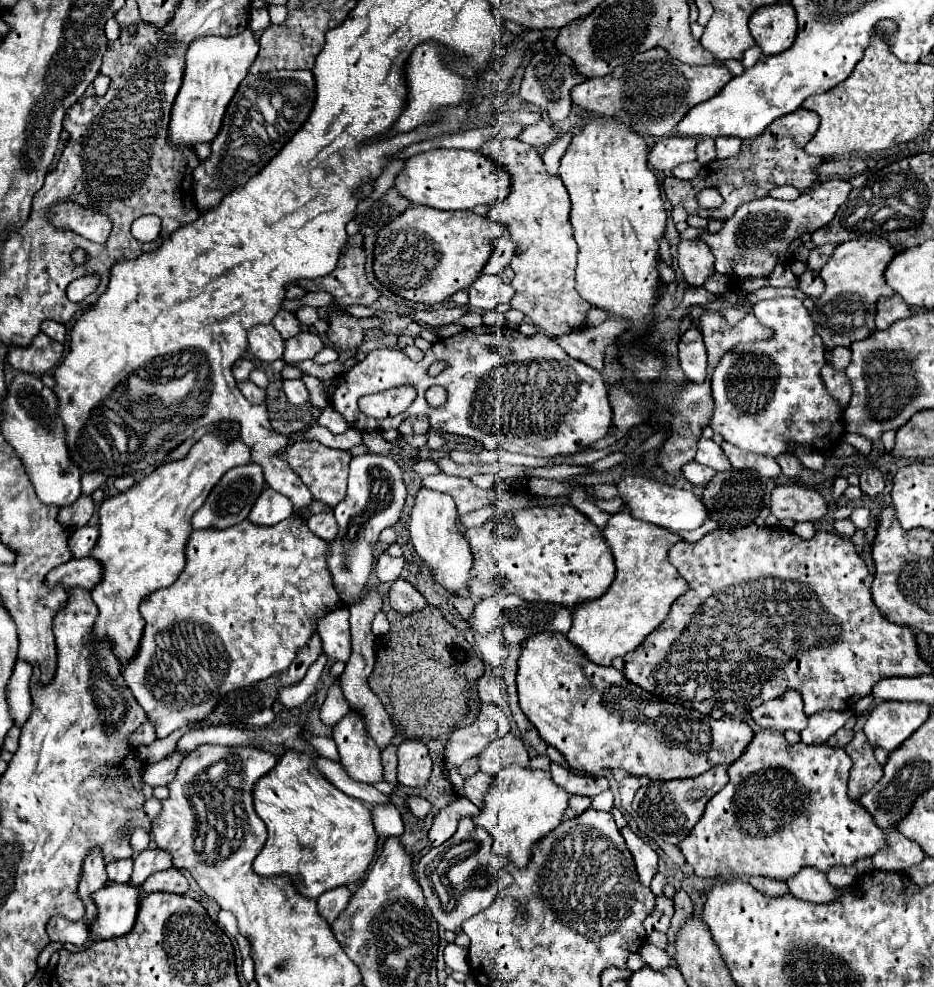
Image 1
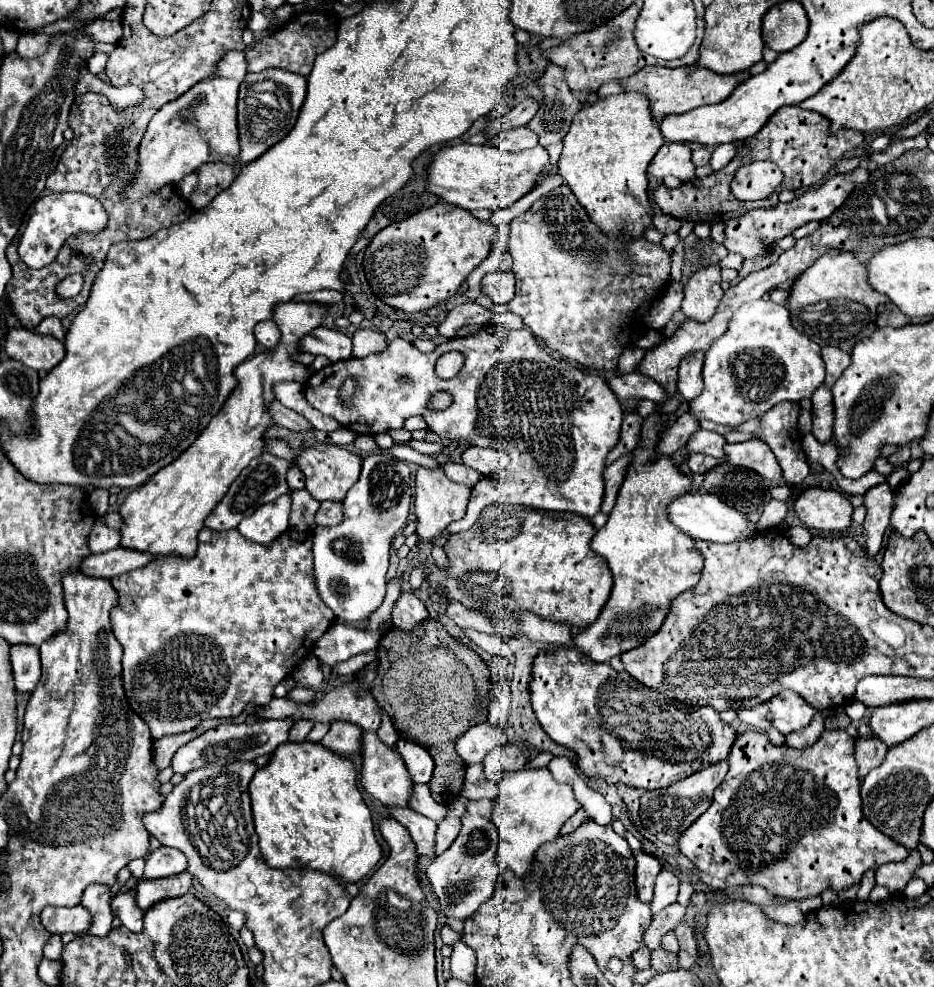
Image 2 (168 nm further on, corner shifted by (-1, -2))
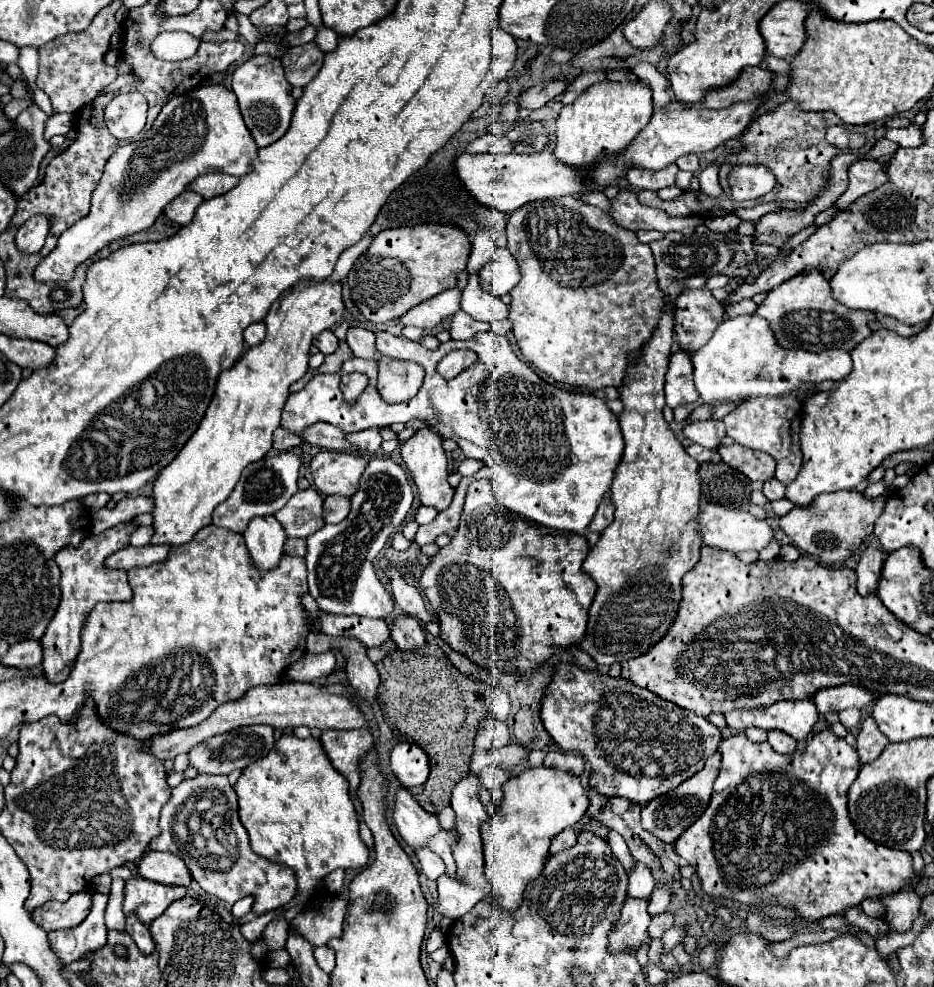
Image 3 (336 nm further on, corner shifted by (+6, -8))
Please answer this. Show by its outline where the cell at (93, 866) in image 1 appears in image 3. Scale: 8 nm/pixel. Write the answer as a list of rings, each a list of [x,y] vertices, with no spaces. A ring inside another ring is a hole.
[[[92,893],[92,907],[88,917],[72,929],[60,929],[48,933],[50,949],[58,957],[60,963],[70,965],[72,961],[80,959],[88,951],[96,951],[104,947],[106,941],[106,925],[104,925],[104,909],[108,903],[108,895]]]

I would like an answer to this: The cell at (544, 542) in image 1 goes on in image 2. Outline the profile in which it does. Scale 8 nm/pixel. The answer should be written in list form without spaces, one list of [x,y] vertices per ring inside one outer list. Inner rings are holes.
[[[495,503],[481,511],[471,529],[449,535],[449,541],[445,543],[449,567],[441,569],[433,565],[427,583],[437,595],[445,595],[449,601],[459,601],[469,609],[479,609],[481,613],[487,613],[487,607],[495,605],[515,617],[529,611],[537,617],[565,623],[569,627],[589,627],[599,617],[613,587],[607,563],[589,547],[593,535],[595,527],[591,521],[575,513],[543,513],[521,505]]]

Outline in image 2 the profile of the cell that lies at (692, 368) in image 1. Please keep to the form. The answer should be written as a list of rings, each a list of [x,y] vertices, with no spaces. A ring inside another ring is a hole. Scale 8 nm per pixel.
[[[703,351],[689,353],[687,357],[683,357],[683,361],[679,365],[677,391],[685,401],[693,401],[703,391],[703,377],[701,377],[703,357],[705,357]]]

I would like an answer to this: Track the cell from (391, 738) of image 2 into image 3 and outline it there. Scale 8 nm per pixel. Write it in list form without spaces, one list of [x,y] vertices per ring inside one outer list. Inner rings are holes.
[[[310,631],[308,633],[308,653],[312,653],[312,647],[318,647],[322,651],[328,649],[340,649],[346,655],[348,667],[348,683],[354,689],[354,693],[368,701],[374,703],[376,699],[376,687],[380,683],[378,671],[374,663],[366,657],[366,647],[358,639],[348,639],[348,637],[328,637],[320,631]]]

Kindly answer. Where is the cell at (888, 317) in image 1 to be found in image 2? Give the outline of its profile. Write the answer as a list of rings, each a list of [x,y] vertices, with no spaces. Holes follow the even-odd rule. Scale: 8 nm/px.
[[[885,303],[877,309],[877,325],[879,327],[905,327],[907,323],[911,323],[911,317],[905,317],[893,303]]]

